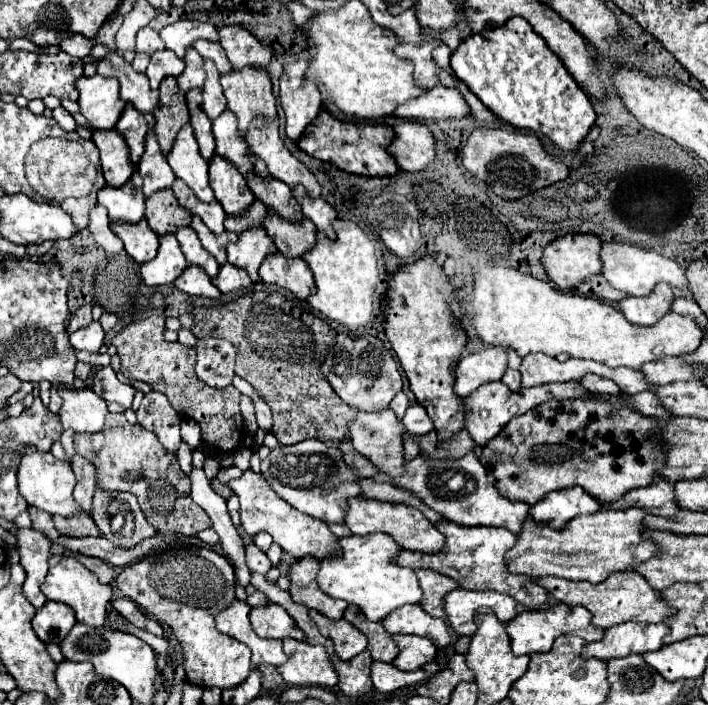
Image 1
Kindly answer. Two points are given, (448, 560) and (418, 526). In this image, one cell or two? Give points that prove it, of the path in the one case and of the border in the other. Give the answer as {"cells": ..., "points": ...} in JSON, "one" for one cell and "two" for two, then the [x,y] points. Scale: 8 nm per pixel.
{"cells":"two","points":[[403,549],[426,554],[439,554],[443,552],[446,539],[444,534],[436,528],[435,524]]}

